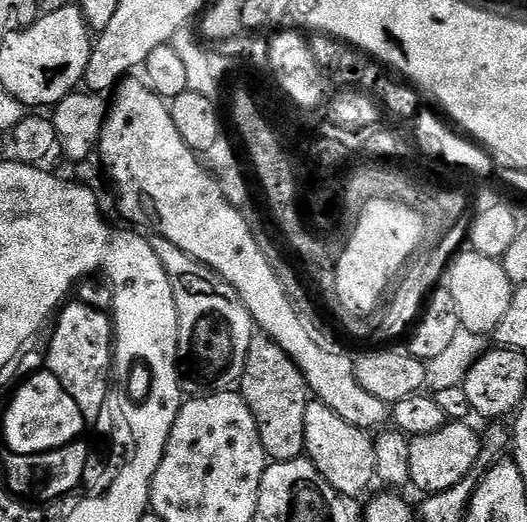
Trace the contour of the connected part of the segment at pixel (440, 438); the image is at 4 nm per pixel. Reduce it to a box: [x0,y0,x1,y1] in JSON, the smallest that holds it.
[409,420,482,495]

